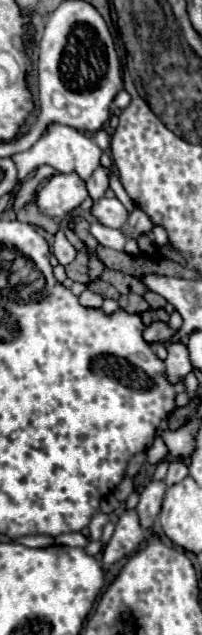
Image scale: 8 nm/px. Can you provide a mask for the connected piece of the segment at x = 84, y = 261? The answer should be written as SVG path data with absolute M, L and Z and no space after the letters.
M88 247L80 249L78 255L76 255L76 259L74 259L70 265L66 265L66 275L68 275L72 281L82 281L82 283L86 283L86 281L88 281L88 259L90 259Z

